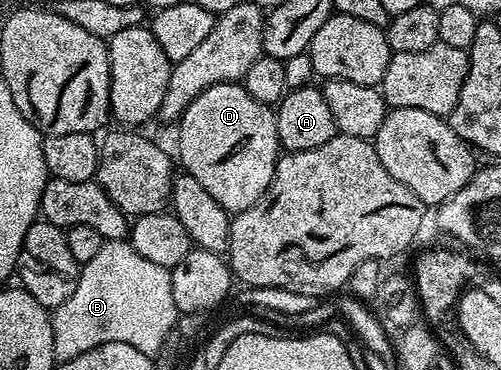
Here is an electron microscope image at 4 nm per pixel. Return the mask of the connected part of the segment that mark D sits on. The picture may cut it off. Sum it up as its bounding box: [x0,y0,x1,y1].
[177,82,281,212]

